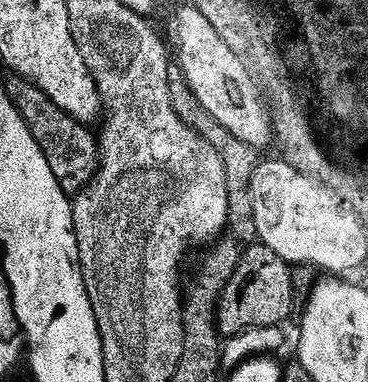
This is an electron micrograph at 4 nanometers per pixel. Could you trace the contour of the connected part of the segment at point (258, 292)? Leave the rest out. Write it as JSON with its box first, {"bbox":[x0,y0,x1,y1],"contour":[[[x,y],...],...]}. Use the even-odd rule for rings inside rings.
{"bbox":[219,243,297,339],"contour":[[[256,243],[245,249],[239,266],[219,300],[220,334],[230,339],[251,329],[282,326],[283,320],[290,315],[291,308],[297,304],[291,271],[292,266],[283,261],[281,255],[269,251],[269,247]]]}

